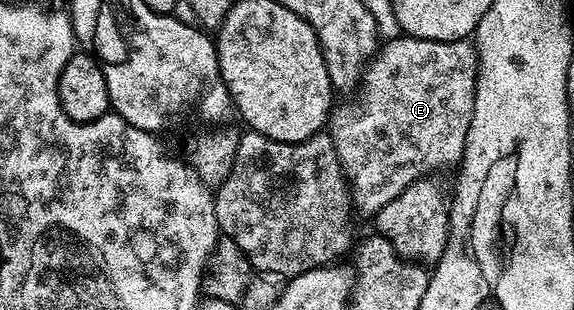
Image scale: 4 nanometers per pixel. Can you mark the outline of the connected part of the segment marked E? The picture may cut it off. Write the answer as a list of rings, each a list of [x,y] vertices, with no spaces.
[[[399,35],[379,48],[350,98],[331,108],[328,122],[357,212],[378,213],[412,183],[461,162],[477,86],[478,51],[469,40],[429,41]]]

